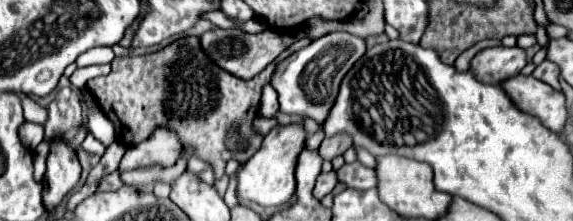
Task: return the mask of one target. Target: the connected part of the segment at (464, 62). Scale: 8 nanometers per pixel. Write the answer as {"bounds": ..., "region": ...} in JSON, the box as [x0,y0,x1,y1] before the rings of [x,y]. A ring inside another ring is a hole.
{"bounds":[454,39,495,72],"region":[[[486,39],[473,45],[463,52],[455,61],[454,66],[457,71],[464,72],[469,70],[471,59],[482,49],[495,46],[495,39]]]}

